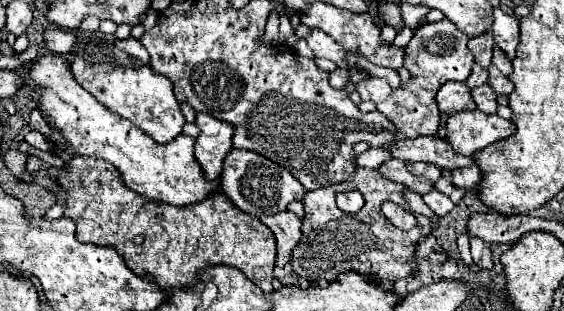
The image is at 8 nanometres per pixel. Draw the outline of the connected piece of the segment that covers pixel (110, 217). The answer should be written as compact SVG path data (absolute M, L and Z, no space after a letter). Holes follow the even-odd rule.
M32 156L26 162L26 170L46 170L64 188L68 196L64 216L74 220L76 238L80 242L116 248L134 274L150 274L164 290L196 284L196 272L210 264L234 266L242 270L246 278L252 280L262 292L268 294L274 290L274 234L258 218L238 210L220 192L184 208L164 202L148 202L120 182L112 164L84 156L74 156L62 168L52 168L40 158ZM136 234L144 236L142 246L132 242Z

